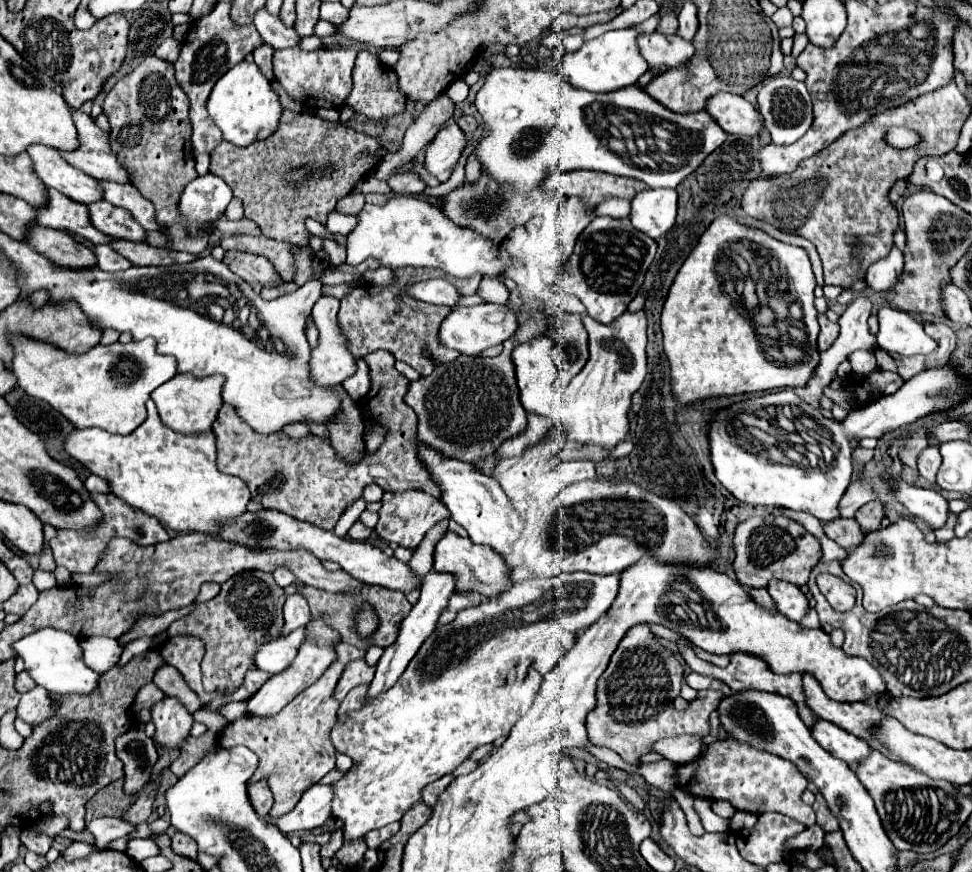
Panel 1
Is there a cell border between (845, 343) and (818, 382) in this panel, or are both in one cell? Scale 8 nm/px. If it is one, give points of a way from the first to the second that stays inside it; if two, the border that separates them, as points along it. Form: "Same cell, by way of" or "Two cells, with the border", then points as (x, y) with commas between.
Same cell, by way of (819, 382)

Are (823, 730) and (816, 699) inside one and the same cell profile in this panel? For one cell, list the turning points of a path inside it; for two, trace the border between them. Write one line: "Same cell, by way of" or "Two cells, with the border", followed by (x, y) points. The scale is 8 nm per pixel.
Two cells, with the border (817, 718), (831, 721), (834, 725), (838, 725), (838, 727), (848, 731), (848, 733), (865, 739), (871, 749)

